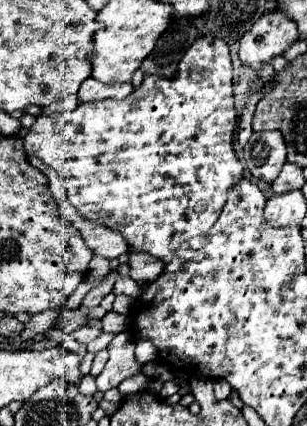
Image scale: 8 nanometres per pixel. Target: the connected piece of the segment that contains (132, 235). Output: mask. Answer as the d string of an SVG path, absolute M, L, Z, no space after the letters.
M205 35L197 39L191 49L185 53L185 57L179 63L179 69L173 77L159 77L159 75L147 75L141 83L139 89L135 89L131 95L125 99L105 99L97 103L81 103L77 109L69 113L53 113L53 115L39 115L35 125L29 129L29 133L23 139L25 151L37 155L43 163L51 165L65 183L65 191L71 199L71 203L77 207L77 211L95 223L101 223L113 231L119 231L131 249L137 251L147 251L153 257L161 259L163 263L171 263L175 257L187 257L187 253L197 251L207 243L207 231L215 225L217 215L221 213L223 205L227 203L227 193L229 189L243 177L243 165L237 159L233 151L233 127L237 123L237 111L235 111L235 101L233 101L233 67L231 67L231 57L229 57L229 45L219 39Z

